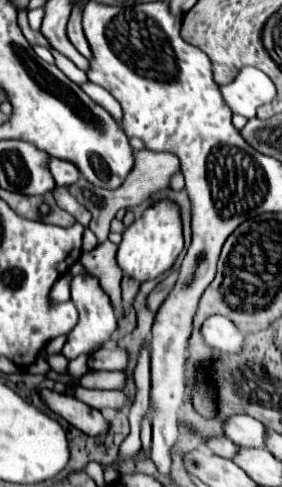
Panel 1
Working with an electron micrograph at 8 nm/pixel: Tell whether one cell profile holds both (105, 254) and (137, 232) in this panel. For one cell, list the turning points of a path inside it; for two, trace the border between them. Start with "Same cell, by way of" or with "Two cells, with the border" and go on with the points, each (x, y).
Two cells, with the border (118, 246), (118, 250), (116, 253), (116, 261), (118, 267), (122, 270), (123, 274)

